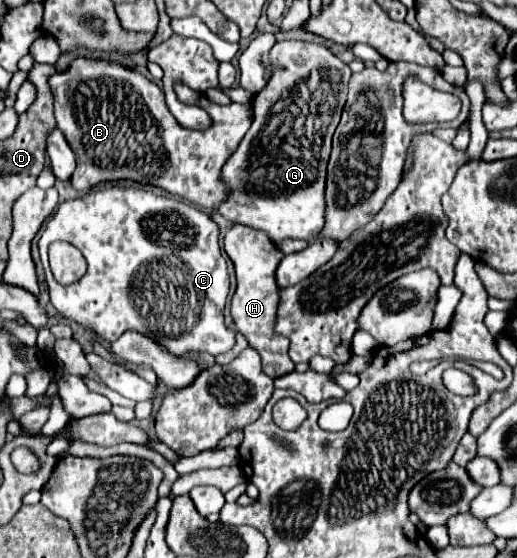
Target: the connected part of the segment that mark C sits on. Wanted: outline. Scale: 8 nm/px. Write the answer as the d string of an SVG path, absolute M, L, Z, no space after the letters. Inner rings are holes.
M109 184L83 198L63 202L39 238L38 247L51 304L65 318L93 328L99 338L113 342L123 330L133 328L145 336L153 336L153 340L161 340L161 344L165 344L169 352L177 352L177 356L193 352L209 352L217 356L235 346L235 334L229 334L223 324L229 276L225 258L219 250L219 226L205 212L185 200L155 194L149 186L121 188ZM57 240L73 244L87 260L85 276L69 286L57 283L46 257L49 245Z

